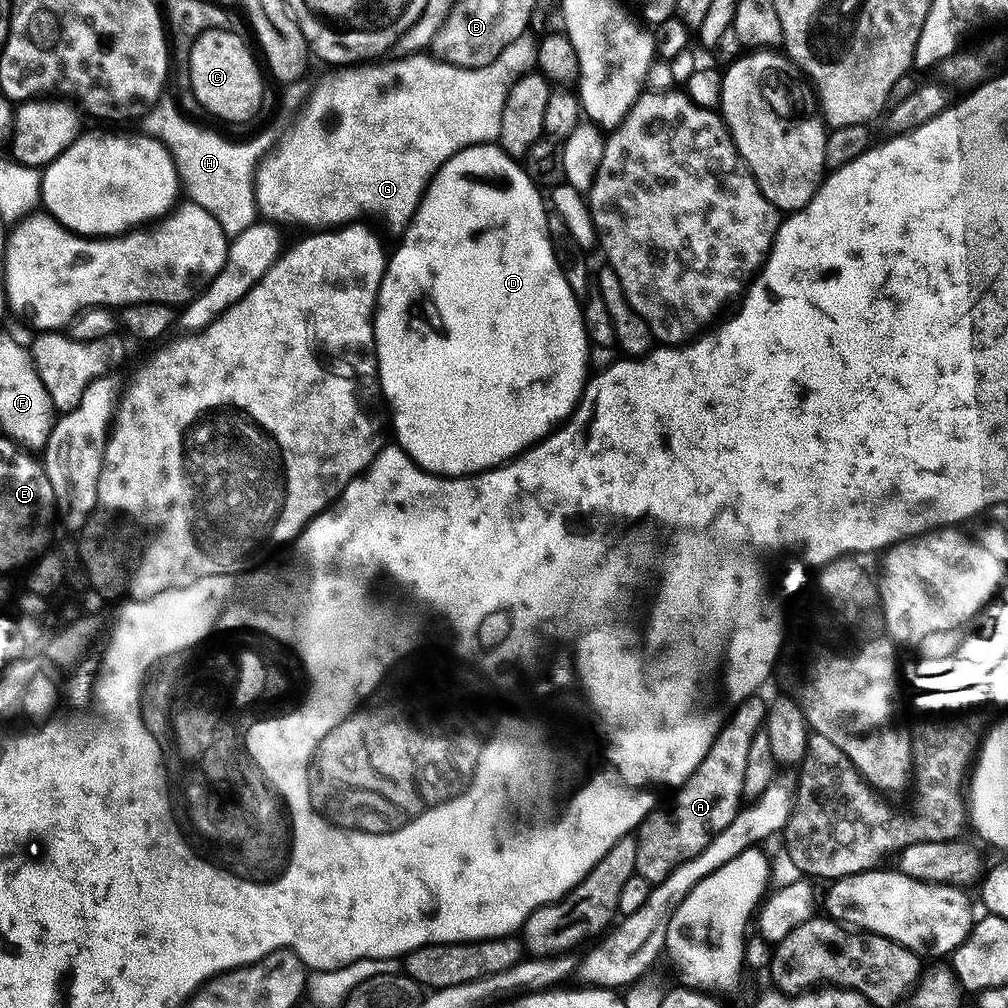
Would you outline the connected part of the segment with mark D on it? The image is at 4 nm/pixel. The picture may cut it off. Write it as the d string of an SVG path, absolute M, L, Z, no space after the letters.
M489 142L487 144L475 144L450 158L432 176L432 181L428 183L428 188L424 191L424 196L420 199L420 205L416 207L416 212L412 215L412 223L404 229L400 245L396 248L396 253L389 255L386 260L384 278L380 283L380 293L376 299L376 315L372 321L372 329L376 335L376 371L380 373L380 391L386 401L387 411L390 413L390 428L396 431L395 443L404 449L410 459L425 472L432 472L436 476L474 476L481 472L486 472L490 468L497 468L499 464L506 464L510 460L516 459L521 452L531 448L534 444L539 444L549 432L564 423L571 416L572 411L580 403L580 395L584 392L584 386L590 376L588 366L588 349L590 341L584 329L584 309L581 301L576 299L574 290L570 290L570 282L562 274L558 266L558 258L552 249L552 243L548 237L548 212L546 211L546 200L540 197L541 189L528 177L527 172L513 157L505 154L499 143Z

